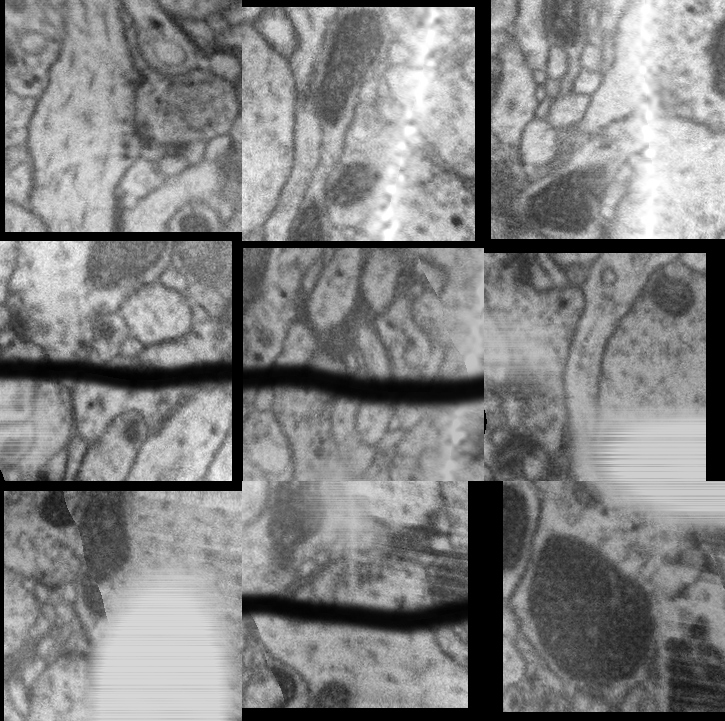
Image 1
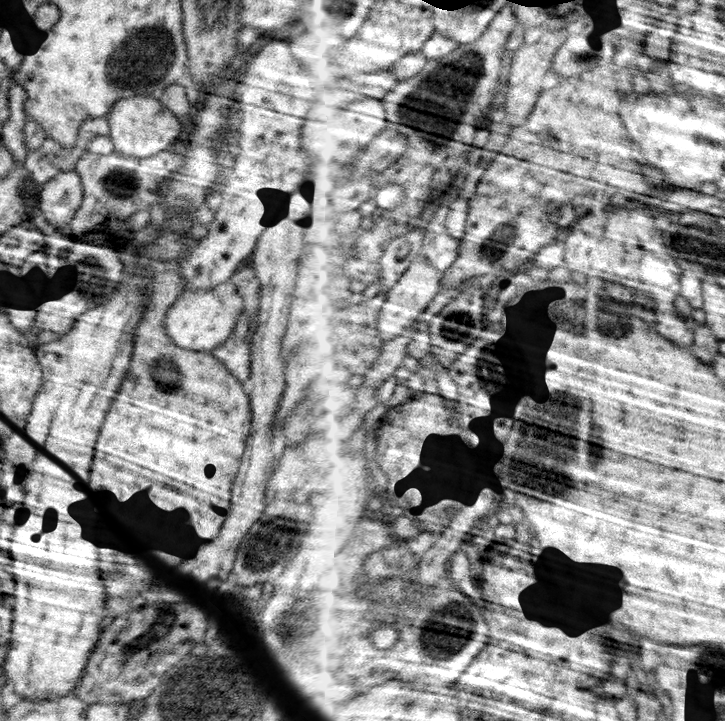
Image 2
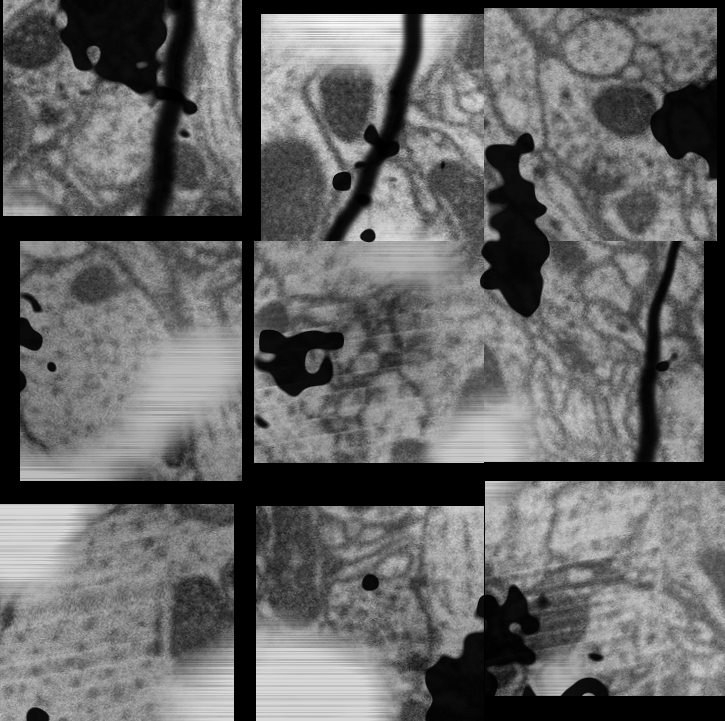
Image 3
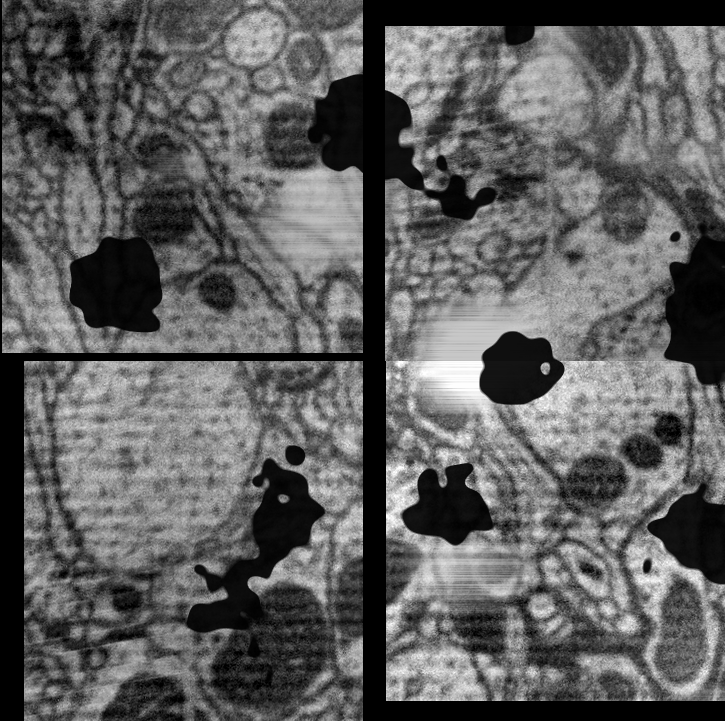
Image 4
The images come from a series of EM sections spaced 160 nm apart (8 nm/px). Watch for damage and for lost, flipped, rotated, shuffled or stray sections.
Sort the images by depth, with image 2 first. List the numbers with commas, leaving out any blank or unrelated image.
2, 3, 1, 4

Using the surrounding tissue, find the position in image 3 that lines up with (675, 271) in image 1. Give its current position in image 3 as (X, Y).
(89, 264)

